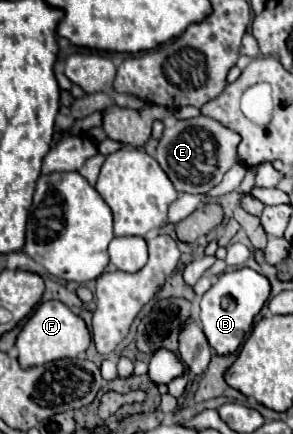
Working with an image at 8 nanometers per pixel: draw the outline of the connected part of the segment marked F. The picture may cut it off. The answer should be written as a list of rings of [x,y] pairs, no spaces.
[[[44,301],[38,305],[38,309],[30,315],[30,319],[24,323],[16,337],[16,349],[18,349],[18,363],[20,367],[36,367],[44,365],[48,361],[56,359],[68,359],[78,357],[84,353],[90,345],[90,333],[86,323],[72,313],[64,303],[60,301]]]

